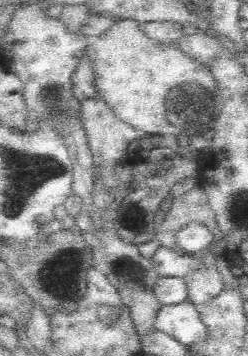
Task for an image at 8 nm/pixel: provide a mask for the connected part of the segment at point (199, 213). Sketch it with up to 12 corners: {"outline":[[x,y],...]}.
{"outline":[[192,188],[172,200],[157,230],[159,246],[182,252],[175,240],[182,227],[209,227],[222,239],[208,196]]}

